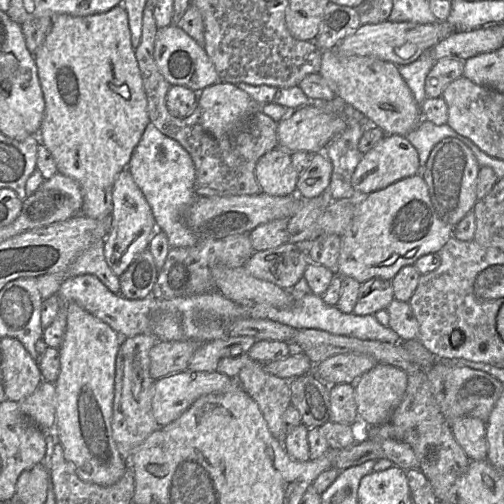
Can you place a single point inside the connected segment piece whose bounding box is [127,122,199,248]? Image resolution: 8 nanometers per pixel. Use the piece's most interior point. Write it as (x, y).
(163, 170)

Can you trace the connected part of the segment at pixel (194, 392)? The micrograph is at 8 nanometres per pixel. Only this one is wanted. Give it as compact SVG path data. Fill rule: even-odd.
M184 369L155 380L151 396L152 415L160 427L166 426L177 419L201 396L224 393L238 387L238 385L239 383L235 378L226 376L218 371L196 372Z

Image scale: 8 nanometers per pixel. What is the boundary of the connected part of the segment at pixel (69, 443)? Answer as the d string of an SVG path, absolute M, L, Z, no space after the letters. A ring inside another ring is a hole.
M77 303L65 306L67 326L59 347L60 372L55 382L59 444L81 480L110 486L123 476L128 466L117 450L112 433L115 364L121 336Z

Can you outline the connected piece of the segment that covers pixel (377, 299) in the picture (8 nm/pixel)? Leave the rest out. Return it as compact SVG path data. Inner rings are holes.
M369 279L360 286L353 313L359 316L374 315L380 310L387 309L393 299L390 280Z

